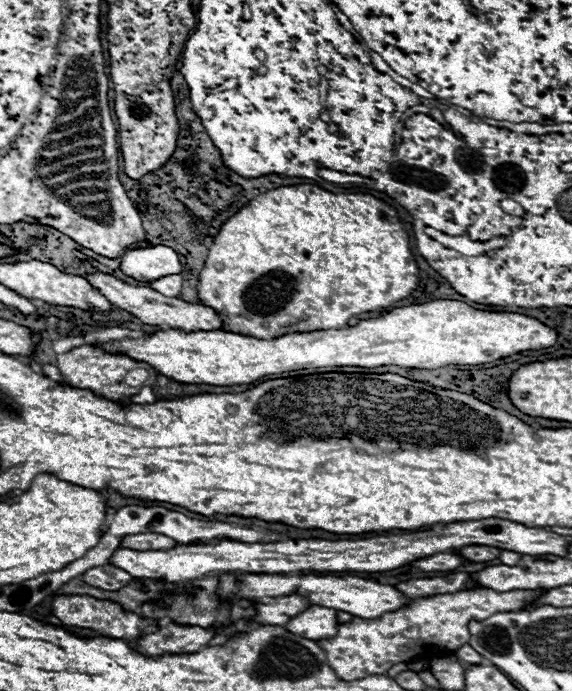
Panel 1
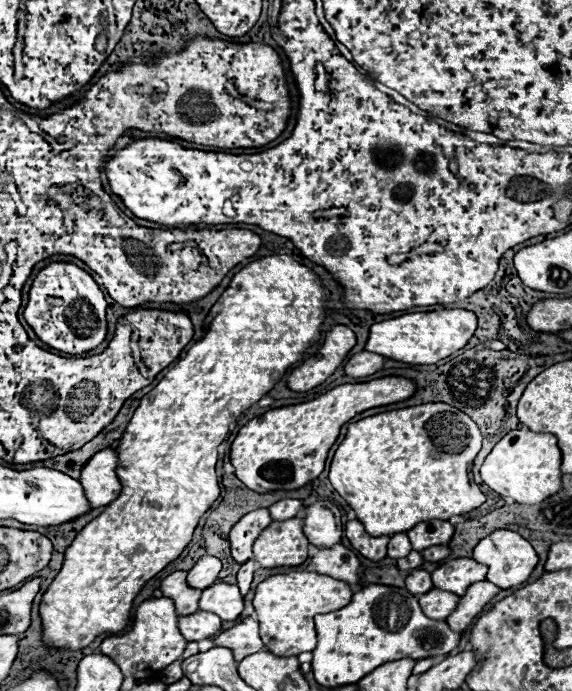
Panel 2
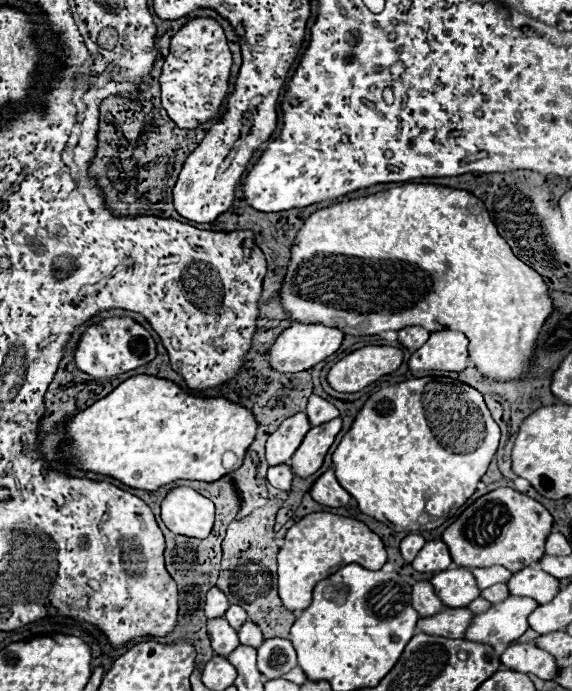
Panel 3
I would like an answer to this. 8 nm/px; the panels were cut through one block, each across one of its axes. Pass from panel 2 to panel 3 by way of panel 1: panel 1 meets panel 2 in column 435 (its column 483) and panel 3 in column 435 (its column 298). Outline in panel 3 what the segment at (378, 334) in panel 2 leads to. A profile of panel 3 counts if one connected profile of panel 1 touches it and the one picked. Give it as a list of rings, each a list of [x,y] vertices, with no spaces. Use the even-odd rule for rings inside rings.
[[[456,330],[432,332],[430,340],[418,348],[408,366],[410,370],[448,370],[462,372],[468,362],[468,338]]]

